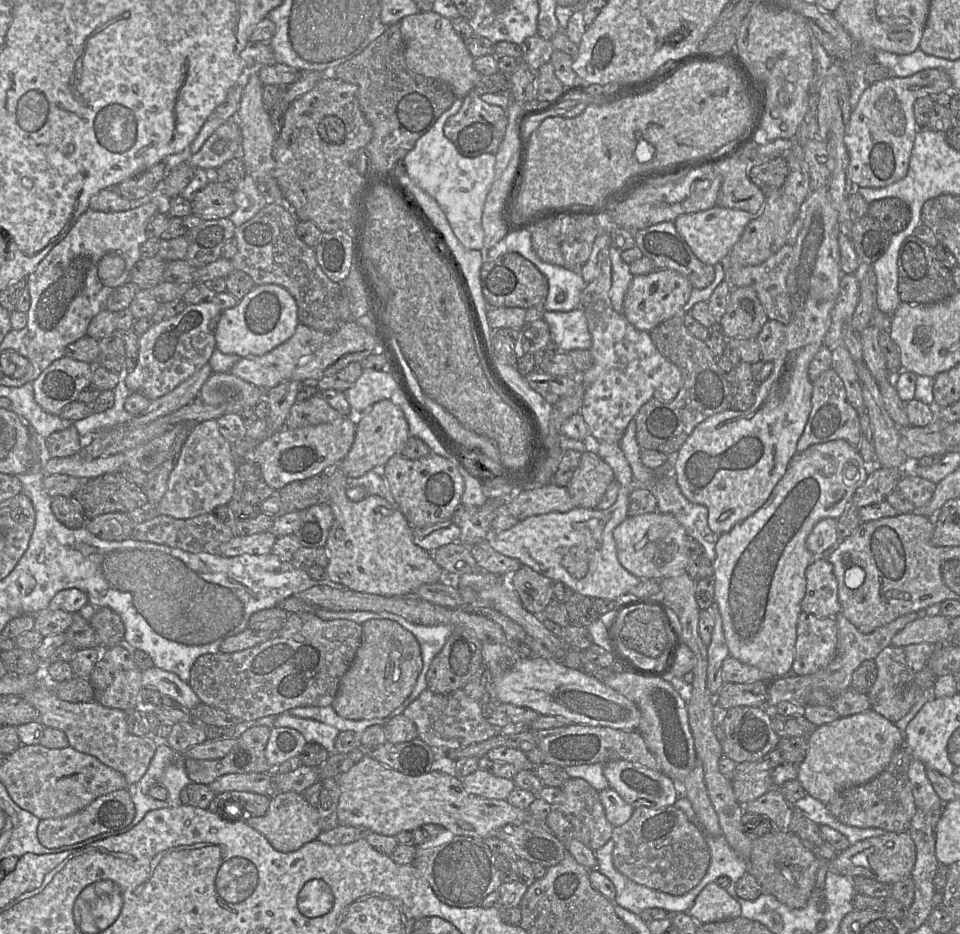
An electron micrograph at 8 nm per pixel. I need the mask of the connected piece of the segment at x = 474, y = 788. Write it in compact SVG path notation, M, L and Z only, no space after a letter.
M480 768L460 779L469 793L487 799L507 800L510 792L516 787L513 779L497 777Z

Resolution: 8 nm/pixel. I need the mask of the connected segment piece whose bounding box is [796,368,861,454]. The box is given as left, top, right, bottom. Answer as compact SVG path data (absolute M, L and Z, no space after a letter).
M830 368L812 382L812 385L812 407L803 433L797 442L796 454L811 445L838 439L847 441L858 450L861 438L859 415L847 400L846 389L841 378Z

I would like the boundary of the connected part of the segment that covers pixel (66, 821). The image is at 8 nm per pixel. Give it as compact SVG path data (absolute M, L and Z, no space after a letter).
M121 789L95 799L87 807L72 815L62 818L41 819L37 828L38 841L47 848L58 848L83 842L99 834L109 833L111 836L126 832L131 828L135 817L135 806L127 789Z

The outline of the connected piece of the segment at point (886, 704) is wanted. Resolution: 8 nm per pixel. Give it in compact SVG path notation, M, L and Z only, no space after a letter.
M919 643L907 646L888 646L874 659L877 666L877 678L869 690L868 697L871 709L879 713L889 721L896 723L904 717L924 695L924 690L915 682L915 675L926 667L933 655L934 644Z

